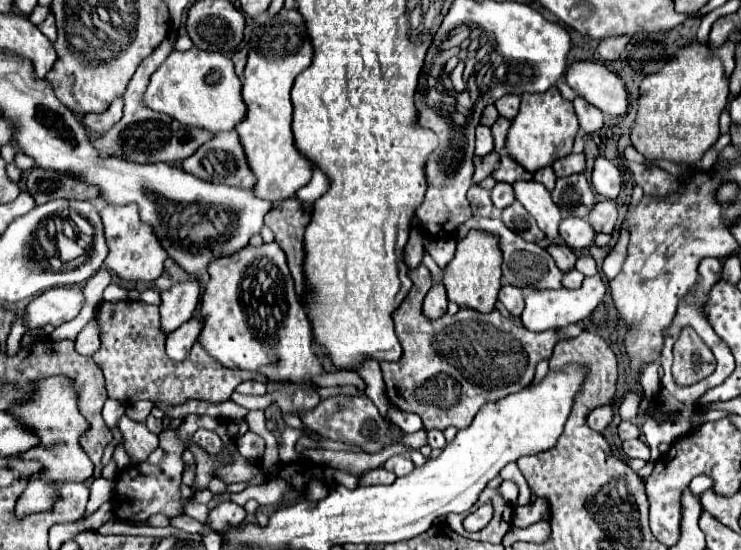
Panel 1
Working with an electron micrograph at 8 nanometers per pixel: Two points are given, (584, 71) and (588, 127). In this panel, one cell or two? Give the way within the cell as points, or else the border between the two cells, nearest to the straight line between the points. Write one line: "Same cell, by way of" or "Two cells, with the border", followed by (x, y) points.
Two cells, with the border (577, 95), (582, 96), (592, 106), (601, 110), (607, 118)

